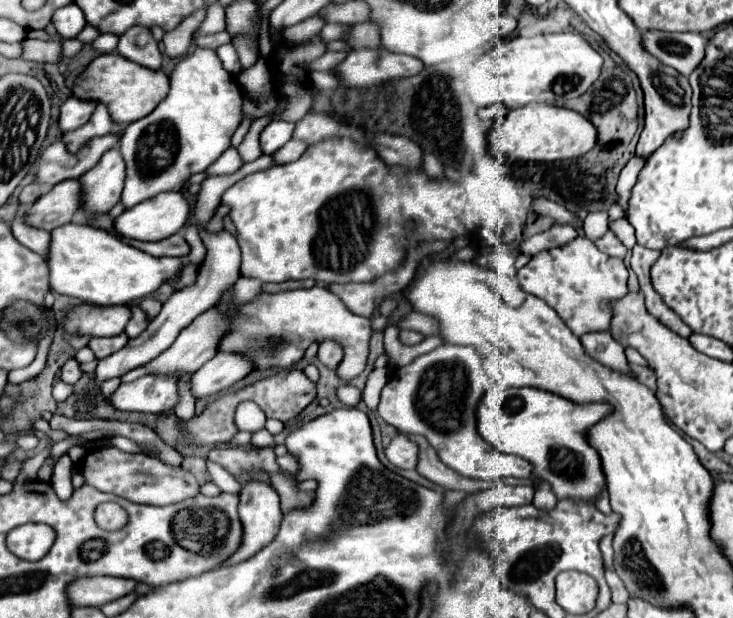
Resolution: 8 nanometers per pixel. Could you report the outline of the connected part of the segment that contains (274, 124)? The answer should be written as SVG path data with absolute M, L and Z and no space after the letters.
M272 120L260 132L260 148L264 154L274 154L276 148L282 148L294 134L294 122L286 120Z

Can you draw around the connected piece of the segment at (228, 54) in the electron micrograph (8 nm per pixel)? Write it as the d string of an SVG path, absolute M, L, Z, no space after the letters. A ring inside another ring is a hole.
M224 44L224 46L216 48L216 54L222 60L222 66L224 66L226 72L230 72L232 76L238 76L240 74L238 72L238 66L240 66L238 64L238 52L236 52L236 48L232 44Z

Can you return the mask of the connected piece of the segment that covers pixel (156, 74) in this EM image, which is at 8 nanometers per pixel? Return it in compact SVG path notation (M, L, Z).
M100 54L76 78L72 94L80 96L82 100L96 100L108 104L108 110L112 112L112 116L116 116L116 120L130 124L138 118L148 116L166 98L168 84L170 80L162 70L148 70L140 64L126 60L120 54Z

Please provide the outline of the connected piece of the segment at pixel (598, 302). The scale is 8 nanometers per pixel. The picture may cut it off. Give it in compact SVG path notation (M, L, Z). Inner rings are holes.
M576 236L572 242L542 250L530 258L530 262L518 270L518 284L524 292L538 296L552 306L566 326L582 336L586 332L610 330L610 308L608 304L628 292L628 269L622 258L602 254L594 242L584 236Z

